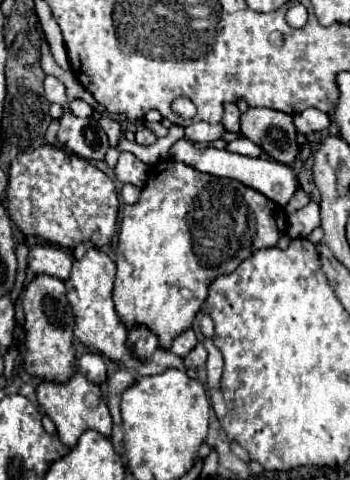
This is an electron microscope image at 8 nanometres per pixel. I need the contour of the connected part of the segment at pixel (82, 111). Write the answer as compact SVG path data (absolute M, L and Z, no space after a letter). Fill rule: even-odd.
M72 99L70 111L72 111L76 117L90 117L90 115L94 113L94 109L92 109L84 99Z

